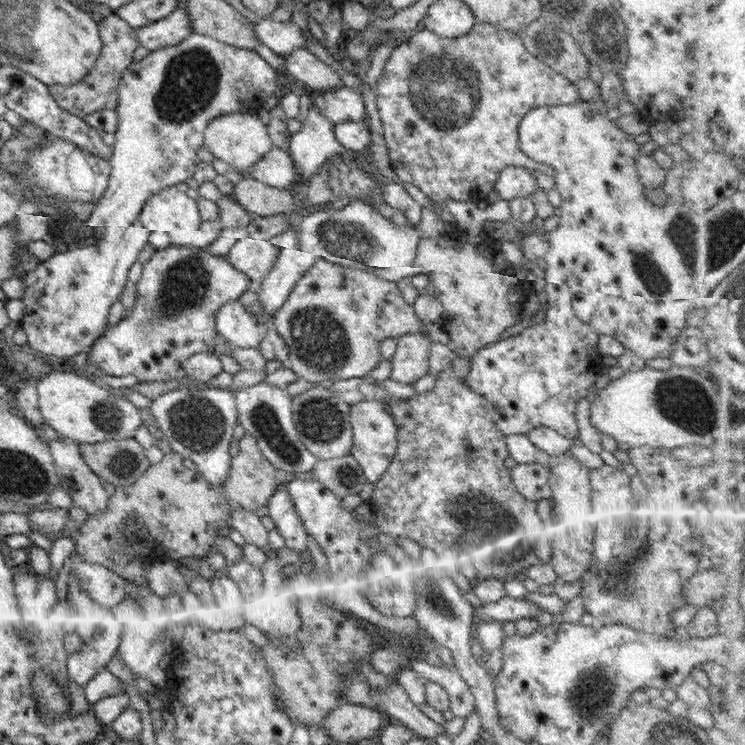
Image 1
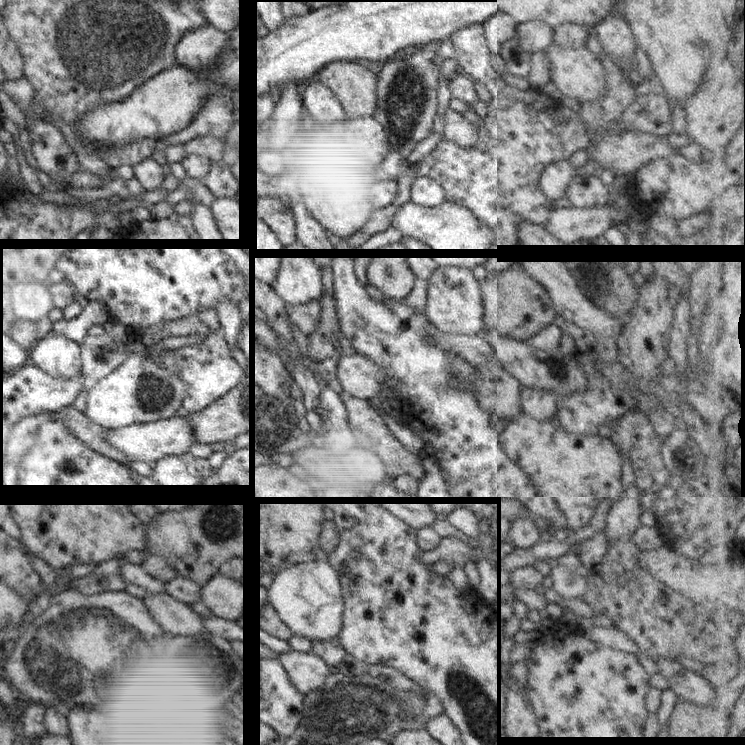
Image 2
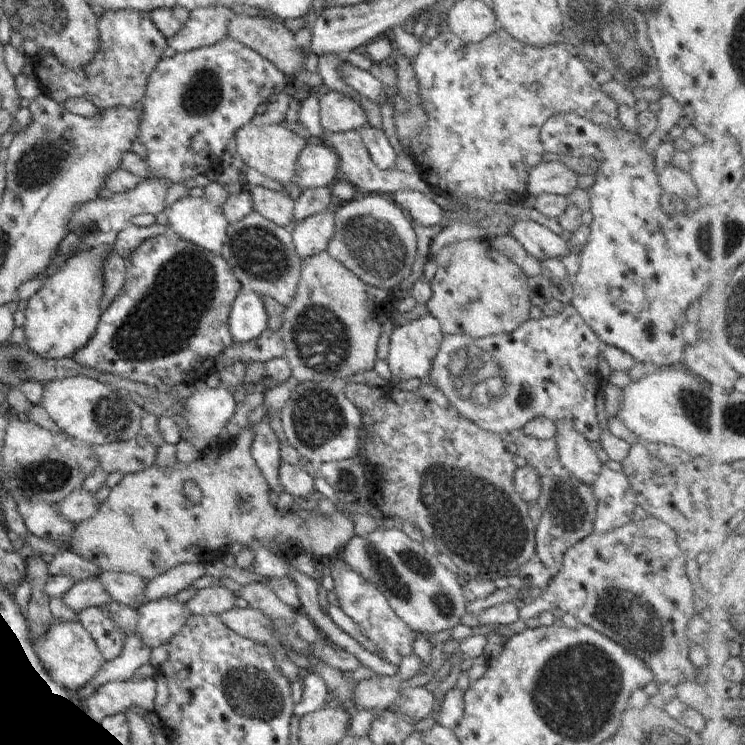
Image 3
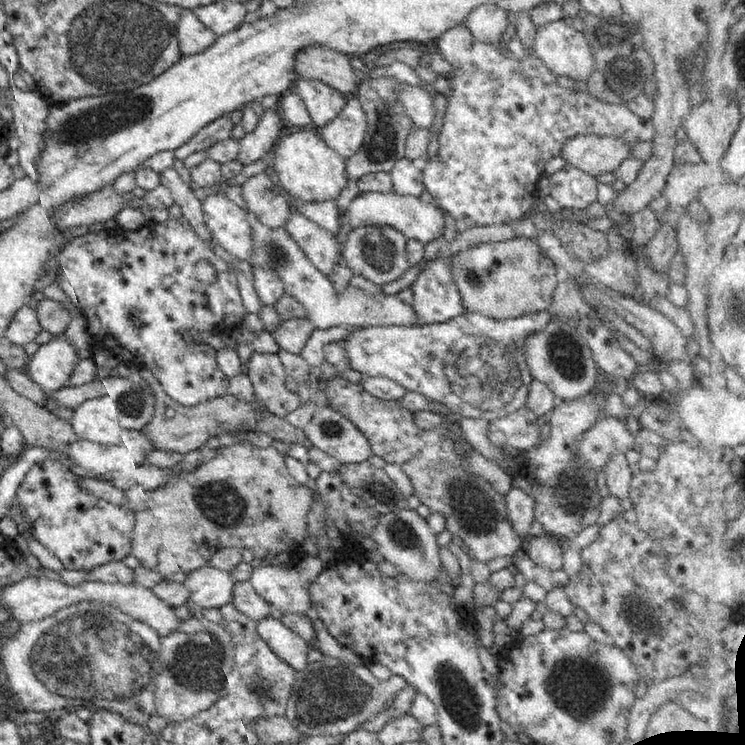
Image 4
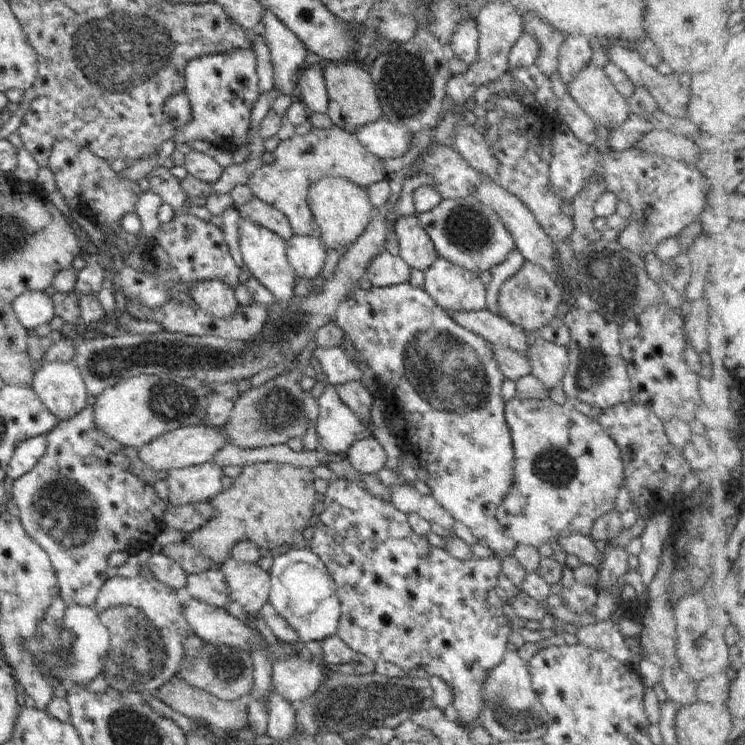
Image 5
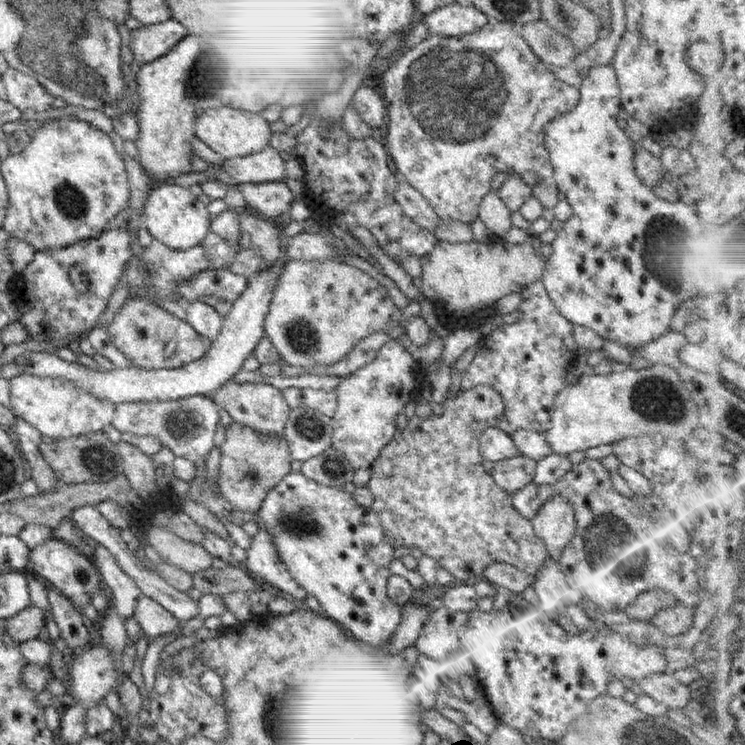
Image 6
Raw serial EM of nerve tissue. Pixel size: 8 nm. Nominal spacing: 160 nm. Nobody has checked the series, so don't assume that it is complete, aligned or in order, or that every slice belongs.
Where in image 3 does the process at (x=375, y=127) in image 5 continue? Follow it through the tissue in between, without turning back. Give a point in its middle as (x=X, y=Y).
(x=318, y=166)

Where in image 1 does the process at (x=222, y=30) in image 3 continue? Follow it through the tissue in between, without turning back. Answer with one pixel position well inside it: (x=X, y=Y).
(x=169, y=33)

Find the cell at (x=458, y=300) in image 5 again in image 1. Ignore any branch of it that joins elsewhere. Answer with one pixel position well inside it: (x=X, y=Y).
(x=410, y=363)

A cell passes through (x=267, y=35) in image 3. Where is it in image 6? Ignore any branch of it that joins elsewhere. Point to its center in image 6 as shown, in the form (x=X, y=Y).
(x=199, y=1)

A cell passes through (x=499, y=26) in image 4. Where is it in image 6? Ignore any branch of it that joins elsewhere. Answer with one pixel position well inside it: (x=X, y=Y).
(x=453, y=20)

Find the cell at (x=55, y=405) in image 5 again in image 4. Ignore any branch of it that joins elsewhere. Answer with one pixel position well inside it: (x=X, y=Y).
(x=52, y=366)

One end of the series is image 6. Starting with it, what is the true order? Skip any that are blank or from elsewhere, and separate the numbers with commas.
6, 1, 3, 4, 2, 5

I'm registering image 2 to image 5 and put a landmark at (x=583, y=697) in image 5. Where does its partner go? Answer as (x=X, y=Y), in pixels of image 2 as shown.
(x=587, y=688)

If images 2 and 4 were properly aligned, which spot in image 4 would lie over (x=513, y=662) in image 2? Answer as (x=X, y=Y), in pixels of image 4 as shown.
(x=506, y=663)

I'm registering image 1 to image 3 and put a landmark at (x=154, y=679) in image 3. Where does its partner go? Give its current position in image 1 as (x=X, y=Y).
(x=170, y=679)

